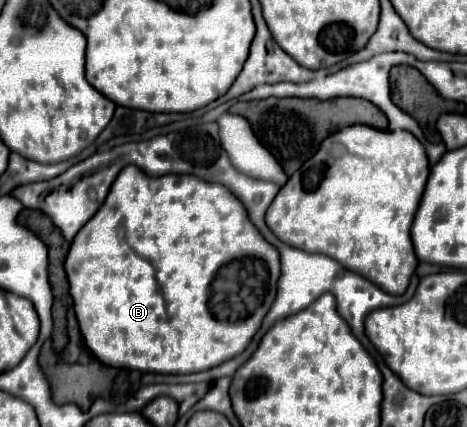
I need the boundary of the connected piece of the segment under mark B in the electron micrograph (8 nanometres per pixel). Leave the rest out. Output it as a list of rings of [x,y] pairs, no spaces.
[[[127,166],[119,172],[115,182],[111,184],[111,190],[103,206],[73,238],[73,244],[65,260],[65,270],[67,270],[67,280],[69,280],[69,294],[75,304],[73,308],[77,314],[79,330],[83,334],[85,346],[95,354],[99,362],[107,366],[131,368],[139,372],[187,374],[187,372],[201,372],[217,364],[223,364],[225,360],[235,358],[249,346],[253,334],[259,330],[261,320],[271,308],[277,294],[279,252],[257,232],[255,226],[251,226],[241,202],[225,186],[211,184],[189,174],[167,174],[167,176],[151,178],[145,172],[141,172],[137,166]]]

